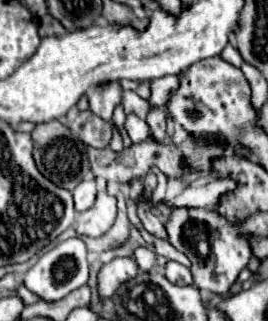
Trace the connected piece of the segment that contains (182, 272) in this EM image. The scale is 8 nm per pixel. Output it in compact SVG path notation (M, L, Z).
M168 261L164 267L164 277L174 283L174 285L192 285L192 275L190 269L176 263L176 261Z

